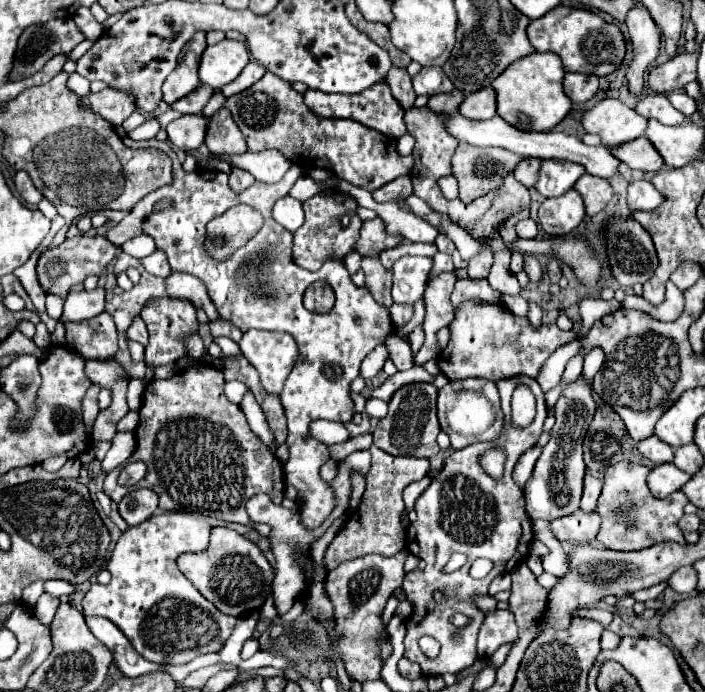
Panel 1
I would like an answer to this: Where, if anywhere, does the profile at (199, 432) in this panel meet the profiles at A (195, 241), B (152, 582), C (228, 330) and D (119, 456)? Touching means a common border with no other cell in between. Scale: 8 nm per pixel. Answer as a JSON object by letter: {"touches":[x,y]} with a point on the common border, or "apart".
{"A":{"touches":[283,475]},"B":{"touches":[185,511]},"C":"apart","D":{"touches":[134,447]}}

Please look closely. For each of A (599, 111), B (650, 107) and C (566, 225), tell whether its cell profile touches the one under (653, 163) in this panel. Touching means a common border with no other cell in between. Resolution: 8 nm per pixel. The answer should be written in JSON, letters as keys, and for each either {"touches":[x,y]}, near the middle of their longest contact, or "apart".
{"A":{"touches":[628,142]},"B":"apart","C":"apart"}

